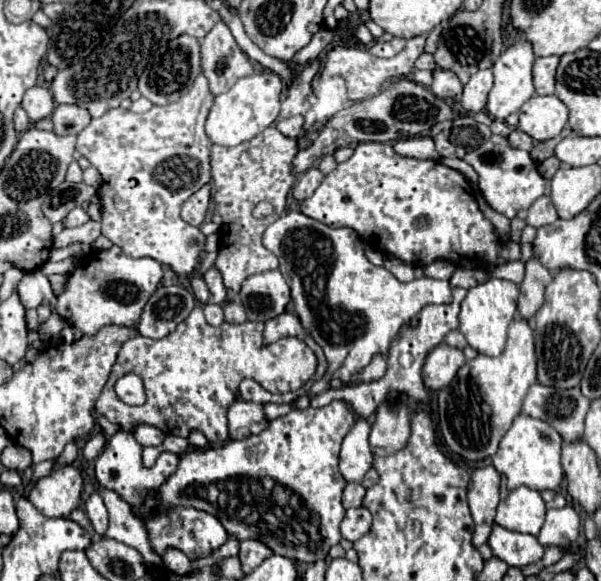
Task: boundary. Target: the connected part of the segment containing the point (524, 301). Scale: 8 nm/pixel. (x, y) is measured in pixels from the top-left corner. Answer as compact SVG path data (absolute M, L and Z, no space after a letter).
M531 258L525 264L525 278L519 284L521 296L519 296L519 304L517 304L519 316L523 320L531 320L535 316L535 312L543 306L543 302L545 302L543 292L545 292L545 286L551 282L551 278L553 278L551 272L537 258Z

